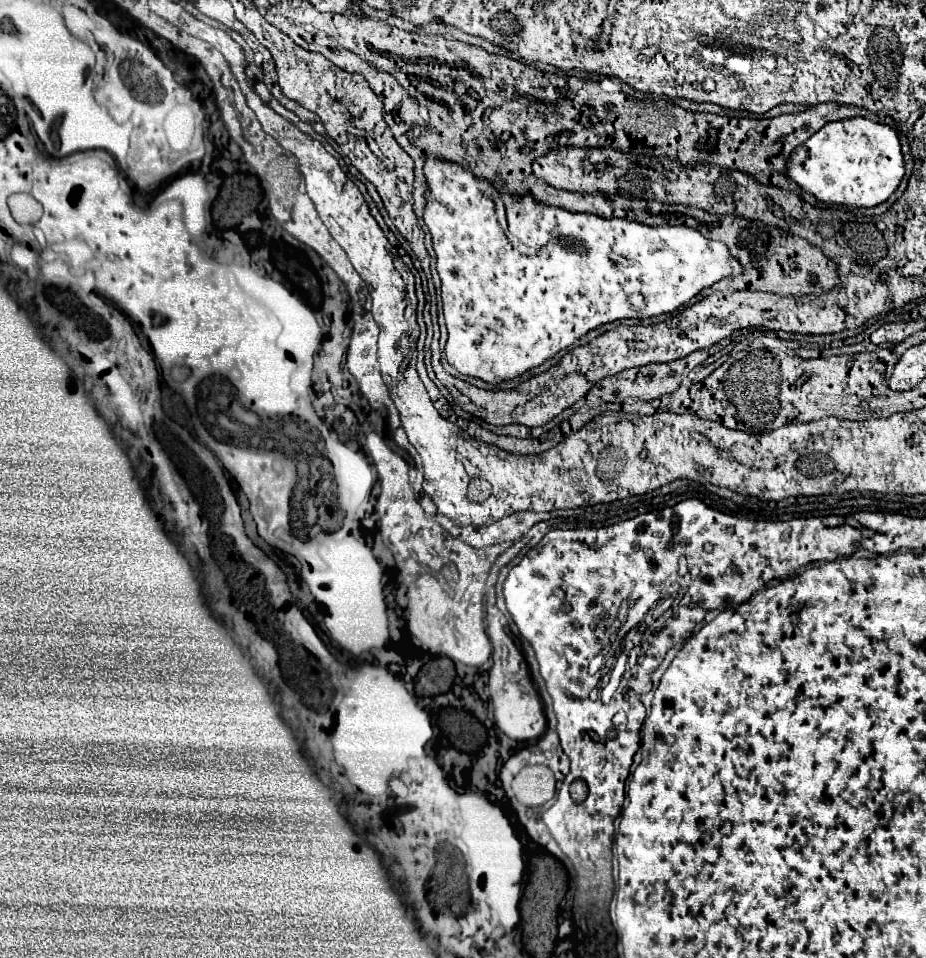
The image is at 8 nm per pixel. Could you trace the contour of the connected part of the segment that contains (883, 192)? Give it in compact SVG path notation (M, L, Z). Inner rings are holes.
M847 118L825 124L787 160L787 178L823 202L873 208L885 202L905 176L905 160L897 132L869 118Z

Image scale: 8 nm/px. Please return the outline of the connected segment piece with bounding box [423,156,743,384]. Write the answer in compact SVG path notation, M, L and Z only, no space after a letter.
M429 156L425 160L423 174L427 178L427 190L425 190L425 212L423 220L431 232L433 250L437 254L437 272L441 278L441 300L443 300L443 314L445 324L449 330L449 340L445 346L447 362L461 374L485 380L487 384L501 384L507 380L515 380L521 374L529 372L531 368L541 366L545 360L553 358L557 352L569 348L575 340L585 336L587 332L595 330L601 324L609 324L615 320L623 319L647 319L659 314L675 312L679 306L687 304L693 296L697 296L703 288L709 288L711 284L733 278L743 274L743 266L739 260L735 260L729 252L729 248L723 242L705 238L699 230L687 228L687 226L645 226L639 222L631 222L625 218L603 218L589 212L569 212L565 208L549 206L543 202L537 202L533 196L525 194L515 198L513 194L499 192L489 180L477 178L469 168L463 168L461 164L451 164L449 160L439 160L439 156Z

